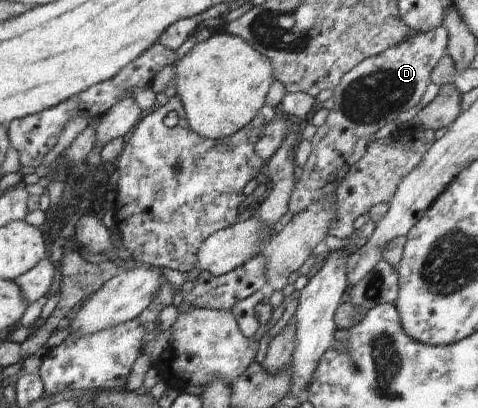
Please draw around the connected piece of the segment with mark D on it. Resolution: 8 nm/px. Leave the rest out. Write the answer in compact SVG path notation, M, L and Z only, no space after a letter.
M444 26L420 32L380 55L366 58L342 78L340 85L333 89L333 108L311 139L311 156L295 183L289 201L289 209L294 215L314 202L334 195L348 171L366 155L372 135L422 101L435 67L447 55L448 39Z

